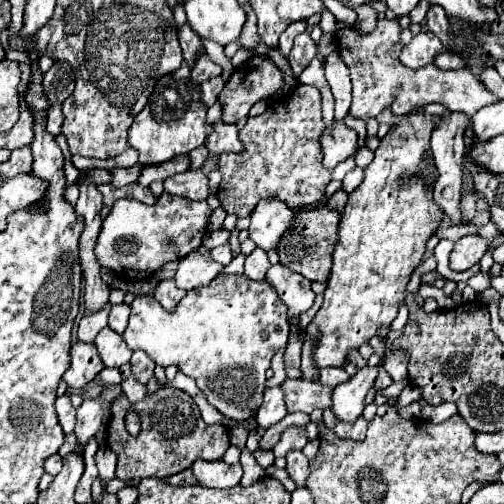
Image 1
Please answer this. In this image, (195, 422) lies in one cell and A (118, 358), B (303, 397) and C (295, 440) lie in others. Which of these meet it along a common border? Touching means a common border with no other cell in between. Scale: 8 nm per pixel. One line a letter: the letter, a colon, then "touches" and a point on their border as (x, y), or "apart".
A: apart
B: apart
C: apart

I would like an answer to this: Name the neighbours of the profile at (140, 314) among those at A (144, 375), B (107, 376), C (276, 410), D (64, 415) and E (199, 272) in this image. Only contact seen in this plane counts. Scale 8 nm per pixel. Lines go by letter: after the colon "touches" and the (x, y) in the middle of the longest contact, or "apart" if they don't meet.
A: touches (146, 354)
B: apart
C: touches (259, 404)
D: apart
E: touches (204, 285)

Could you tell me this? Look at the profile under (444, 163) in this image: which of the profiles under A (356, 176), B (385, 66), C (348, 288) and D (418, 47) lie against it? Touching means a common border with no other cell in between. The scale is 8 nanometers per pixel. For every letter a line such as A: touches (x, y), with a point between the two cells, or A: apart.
A: apart
B: touches (462, 112)
C: touches (430, 135)
D: apart

